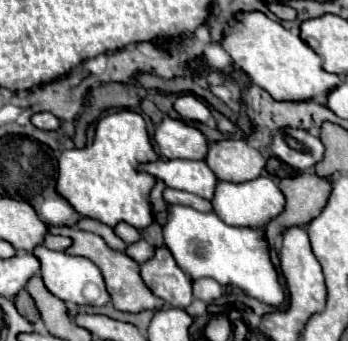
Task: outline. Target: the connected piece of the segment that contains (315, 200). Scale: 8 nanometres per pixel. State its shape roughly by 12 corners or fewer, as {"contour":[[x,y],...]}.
{"contour":[[283,178],[285,210],[265,226],[271,250],[285,228],[307,226],[323,210],[329,178]]}

